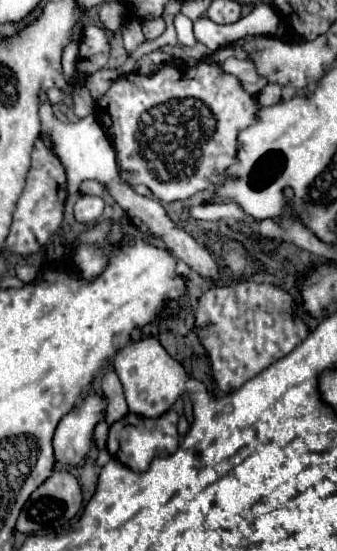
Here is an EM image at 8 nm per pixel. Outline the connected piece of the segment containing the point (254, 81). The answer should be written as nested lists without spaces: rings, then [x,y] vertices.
[[[230,57],[230,59],[224,61],[224,71],[232,73],[232,75],[238,75],[242,79],[242,85],[246,87],[246,91],[250,91],[252,95],[260,93],[268,85],[268,79],[258,73],[258,69],[256,69],[252,59],[240,61],[240,59]]]

